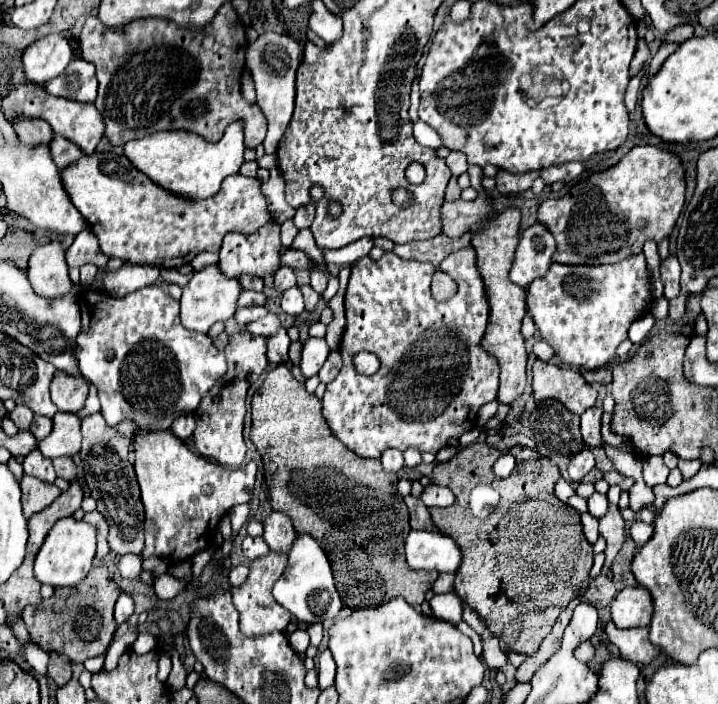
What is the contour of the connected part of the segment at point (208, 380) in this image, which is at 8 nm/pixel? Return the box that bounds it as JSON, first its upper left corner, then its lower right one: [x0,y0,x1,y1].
[78,286,226,432]

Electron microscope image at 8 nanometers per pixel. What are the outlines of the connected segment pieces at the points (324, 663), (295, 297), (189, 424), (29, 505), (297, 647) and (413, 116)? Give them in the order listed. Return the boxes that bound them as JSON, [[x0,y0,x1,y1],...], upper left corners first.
[[318,650,336,688],[282,286,304,316],[170,416,194,440],[20,474,60,518],[288,628,310,654],[410,78,420,122]]

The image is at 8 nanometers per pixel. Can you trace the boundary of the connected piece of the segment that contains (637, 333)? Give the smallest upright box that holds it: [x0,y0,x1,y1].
[628,314,656,344]

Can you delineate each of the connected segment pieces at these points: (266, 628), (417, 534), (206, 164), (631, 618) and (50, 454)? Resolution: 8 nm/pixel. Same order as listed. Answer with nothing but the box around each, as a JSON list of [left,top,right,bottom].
[[232,552,292,636],[406,530,460,572],[124,122,244,198],[612,586,650,628],[40,414,80,458]]

